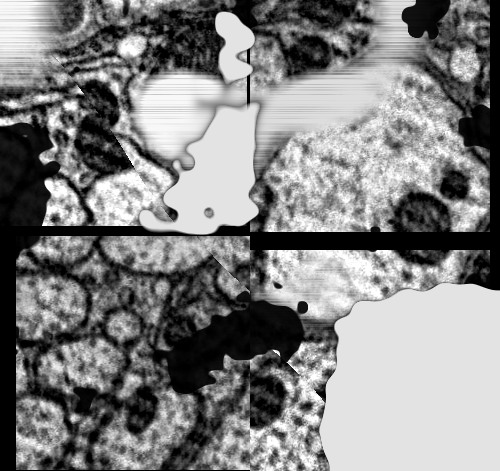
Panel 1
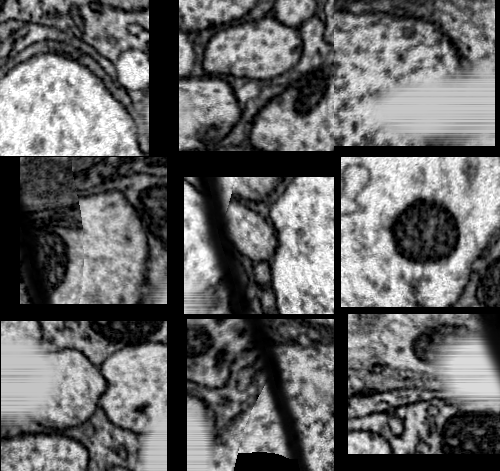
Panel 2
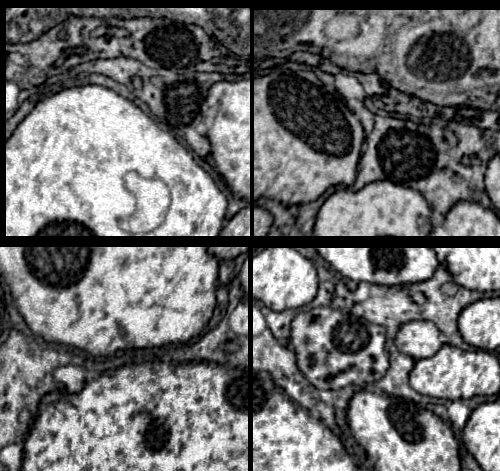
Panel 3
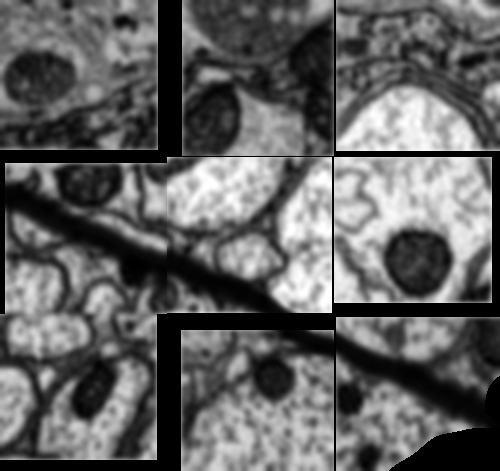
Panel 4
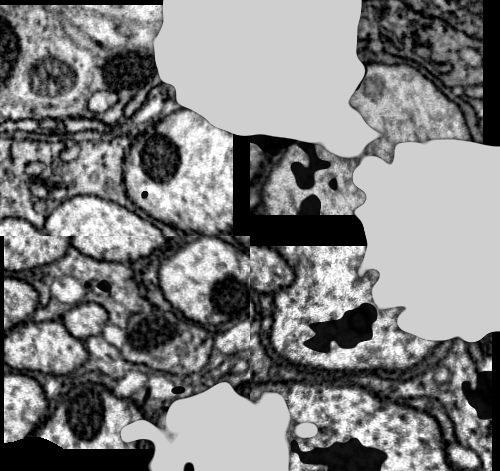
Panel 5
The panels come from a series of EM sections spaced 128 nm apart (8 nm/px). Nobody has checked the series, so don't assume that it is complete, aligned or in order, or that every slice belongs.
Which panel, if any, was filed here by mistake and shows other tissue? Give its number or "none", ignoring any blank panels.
none

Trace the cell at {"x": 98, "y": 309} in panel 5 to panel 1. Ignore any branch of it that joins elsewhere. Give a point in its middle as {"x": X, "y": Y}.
{"x": 123, "y": 326}

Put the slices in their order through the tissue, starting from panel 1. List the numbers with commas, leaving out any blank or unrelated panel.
1, 2, 3, 4, 5

